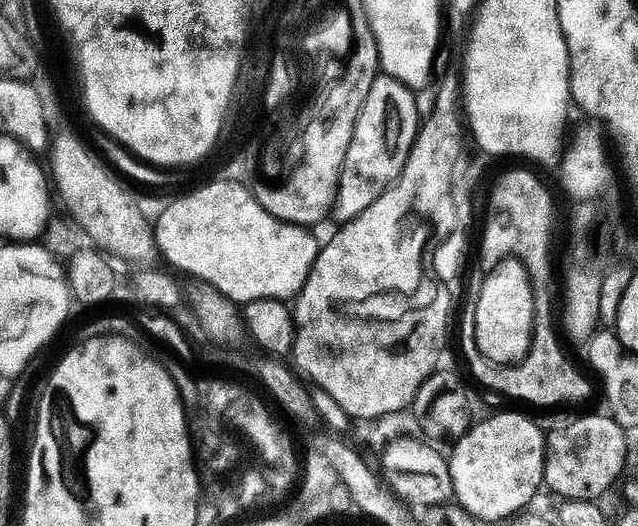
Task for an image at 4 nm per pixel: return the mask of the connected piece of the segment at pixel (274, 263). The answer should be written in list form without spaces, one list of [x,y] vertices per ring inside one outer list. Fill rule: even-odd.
[[[205,182],[201,184],[199,192],[193,193],[193,198],[183,193],[176,203],[177,206],[172,206],[168,202],[167,208],[159,210],[157,224],[155,220],[152,227],[156,249],[159,252],[161,249],[162,256],[170,262],[168,265],[174,271],[182,270],[190,274],[197,278],[193,280],[212,288],[234,304],[264,298],[296,299],[317,259],[319,241],[312,234],[312,229],[271,216],[271,212],[267,212],[267,208],[255,200],[252,189],[243,182]]]

